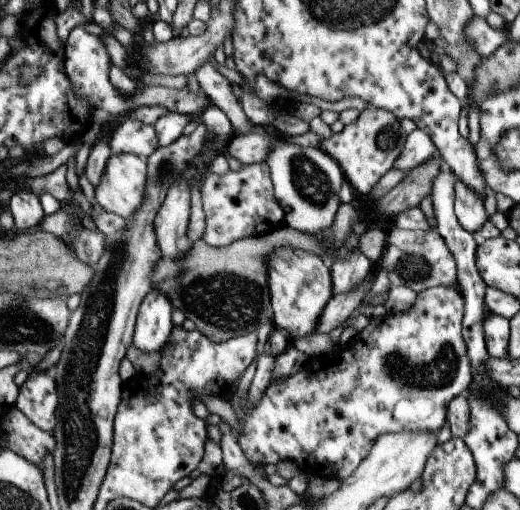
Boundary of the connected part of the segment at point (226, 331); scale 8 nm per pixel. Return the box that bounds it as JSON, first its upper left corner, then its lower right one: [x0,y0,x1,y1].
[151,204,365,344]

